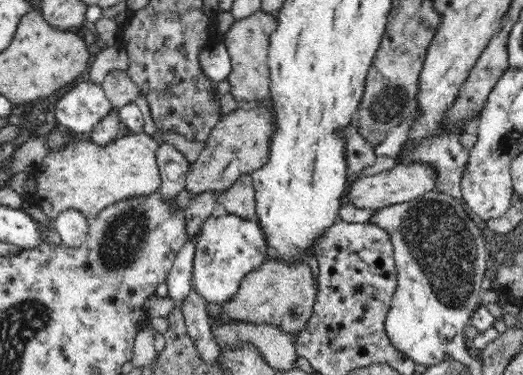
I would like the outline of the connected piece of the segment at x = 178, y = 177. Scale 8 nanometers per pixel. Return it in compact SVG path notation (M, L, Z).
M159 145L156 151L156 163L160 172L159 190L164 199L172 199L185 188L190 165L184 155L172 145Z

